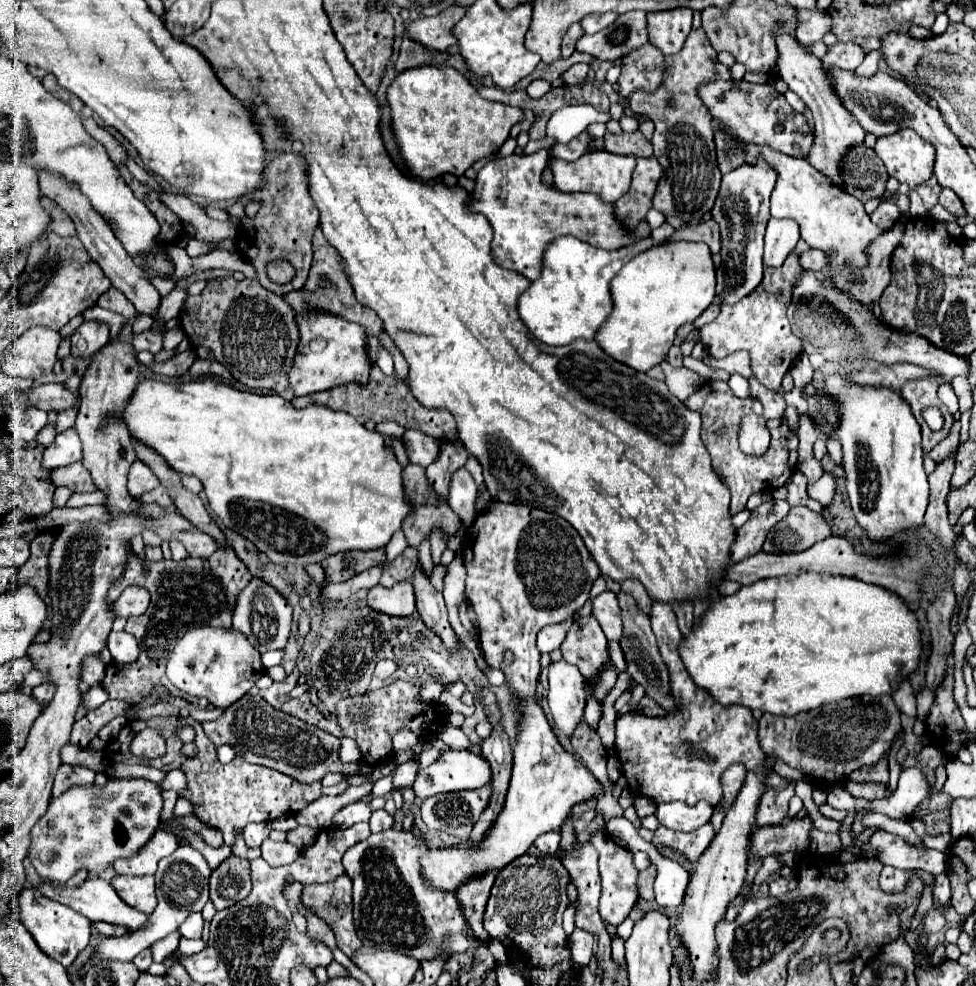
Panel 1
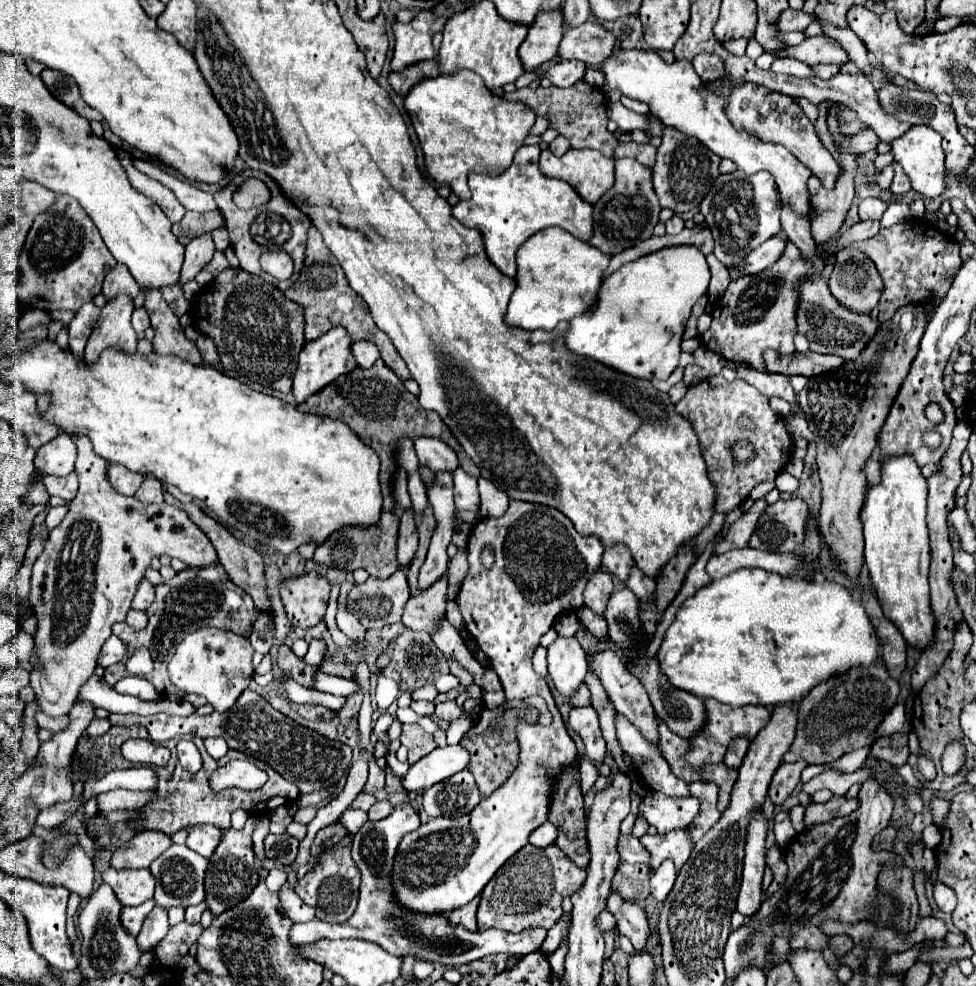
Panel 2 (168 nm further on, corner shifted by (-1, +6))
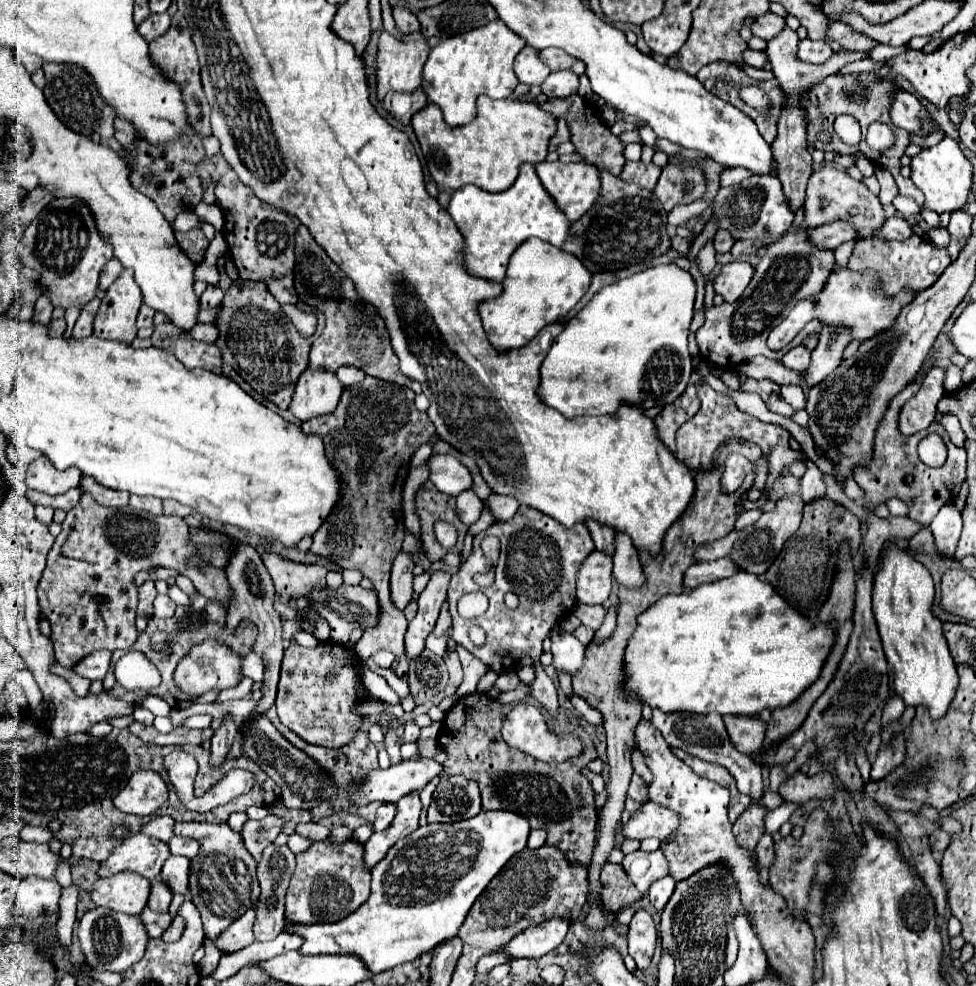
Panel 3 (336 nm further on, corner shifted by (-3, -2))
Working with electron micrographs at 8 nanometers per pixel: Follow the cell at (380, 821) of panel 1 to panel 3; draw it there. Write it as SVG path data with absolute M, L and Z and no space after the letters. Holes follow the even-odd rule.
M383 803L377 809L377 819L373 823L375 831L383 831L385 827L389 827L391 821L393 821L393 817L395 817L395 803Z

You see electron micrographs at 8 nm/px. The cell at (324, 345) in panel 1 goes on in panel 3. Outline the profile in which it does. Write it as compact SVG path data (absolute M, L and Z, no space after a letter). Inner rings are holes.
M305 369L297 381L289 411L299 421L331 413L337 407L341 391L343 385L335 373L327 369Z

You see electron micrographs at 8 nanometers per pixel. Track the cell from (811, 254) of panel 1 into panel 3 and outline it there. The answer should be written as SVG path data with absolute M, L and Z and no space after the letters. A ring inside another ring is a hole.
M887 217L883 221L883 225L879 227L879 231L875 231L877 239L899 239L901 241L911 235L913 235L911 225L901 217Z

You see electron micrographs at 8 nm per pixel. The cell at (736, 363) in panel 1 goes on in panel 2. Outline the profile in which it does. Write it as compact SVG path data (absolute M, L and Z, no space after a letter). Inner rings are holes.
M699 347L699 349L693 353L693 357L695 357L695 363L703 369L703 373L705 373L707 377L719 373L721 367L723 367L723 359L721 359L719 355L715 355L713 351L705 349L705 347Z

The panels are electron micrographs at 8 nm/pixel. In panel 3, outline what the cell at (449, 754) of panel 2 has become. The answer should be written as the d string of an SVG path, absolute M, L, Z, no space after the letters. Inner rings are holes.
M411 757L389 769L377 769L367 775L367 781L361 789L353 791L353 801L365 805L369 801L397 803L401 797L421 791L431 779L443 777L445 769L435 759Z

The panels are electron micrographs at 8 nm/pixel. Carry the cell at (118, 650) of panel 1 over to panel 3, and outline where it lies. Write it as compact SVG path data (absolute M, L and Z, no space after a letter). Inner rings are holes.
M95 651L95 655L87 655L87 659L83 659L79 667L75 667L75 673L95 681L105 677L109 665L111 665L111 651Z

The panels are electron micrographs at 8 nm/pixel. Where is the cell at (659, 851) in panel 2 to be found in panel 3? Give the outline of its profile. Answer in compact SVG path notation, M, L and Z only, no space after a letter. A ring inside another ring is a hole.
M659 849L653 853L645 853L645 851L629 853L629 855L625 855L621 865L643 895L647 893L647 889L651 887L653 881L669 875L669 861L663 855L663 851L659 851Z

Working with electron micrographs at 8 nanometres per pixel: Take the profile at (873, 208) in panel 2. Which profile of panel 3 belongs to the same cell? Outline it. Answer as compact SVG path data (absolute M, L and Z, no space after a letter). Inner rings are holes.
M847 221L825 223L825 225L809 231L811 241L819 247L837 247L845 241L853 241L855 235L857 235L857 229Z

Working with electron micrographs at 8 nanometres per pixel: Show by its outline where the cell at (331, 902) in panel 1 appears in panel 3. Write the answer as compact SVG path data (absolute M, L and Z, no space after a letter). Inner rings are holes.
M329 841L313 843L305 853L297 855L297 867L291 877L287 889L287 903L285 903L285 917L297 923L337 923L357 911L369 897L369 881L371 871L363 863L363 845L357 841L347 841L343 845L335 845Z

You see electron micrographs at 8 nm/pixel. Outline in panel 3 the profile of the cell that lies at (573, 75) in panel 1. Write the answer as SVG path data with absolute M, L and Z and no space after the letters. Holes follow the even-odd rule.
M569 69L555 71L543 81L541 89L543 89L543 93L547 97L569 97L569 95L575 95L577 89L579 89L579 75L575 75Z

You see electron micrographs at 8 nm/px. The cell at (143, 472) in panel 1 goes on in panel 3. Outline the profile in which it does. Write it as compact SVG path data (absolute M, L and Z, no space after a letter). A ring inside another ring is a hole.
M83 477L79 487L85 489L87 493L91 493L95 497L95 501L105 505L105 507L117 507L119 509L119 507L127 507L129 505L129 493L127 491L117 491L117 489L103 487L91 477Z

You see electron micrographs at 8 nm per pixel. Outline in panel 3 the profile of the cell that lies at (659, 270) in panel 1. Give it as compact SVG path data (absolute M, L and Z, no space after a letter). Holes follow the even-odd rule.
M667 263L667 265L655 265L655 267L649 267L641 273L635 273L631 277L625 277L617 283L611 283L607 287L603 287L567 325L565 329L561 331L559 337L555 337L543 365L541 365L541 387L539 387L539 395L543 397L543 401L549 405L549 407L555 407L557 411L561 411L563 415L567 417L577 417L577 415L607 415L607 413L613 413L619 403L635 403L635 405L641 405L643 409L649 409L653 405L667 405L671 401L675 401L675 397L679 397L687 383L689 383L689 377L691 377L691 355L687 351L687 335L689 335L689 323L693 319L693 303L695 303L695 293L697 293L697 283L695 283L695 277L681 269L679 265L675 263Z

